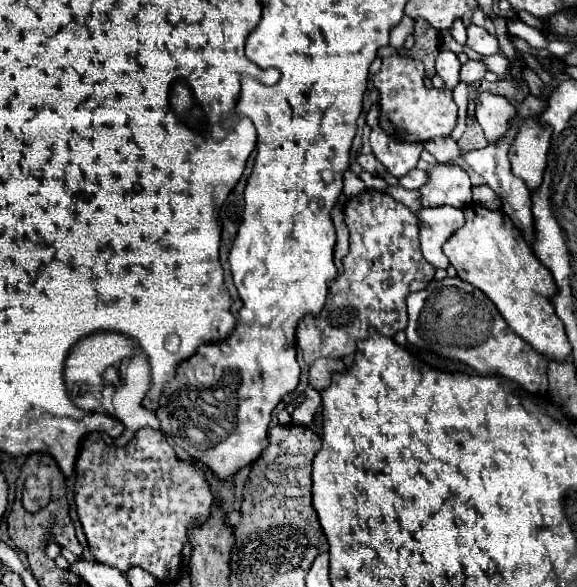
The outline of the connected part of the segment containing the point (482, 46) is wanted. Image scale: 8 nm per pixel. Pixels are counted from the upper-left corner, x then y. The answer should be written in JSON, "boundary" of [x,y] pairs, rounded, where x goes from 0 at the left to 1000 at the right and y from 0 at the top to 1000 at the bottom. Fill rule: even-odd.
{"boundary":[[[821,41],[811,44],[811,78],[835,95],[849,95],[849,92],[860,92],[867,85],[860,61],[846,58],[839,48],[821,44]]]}

